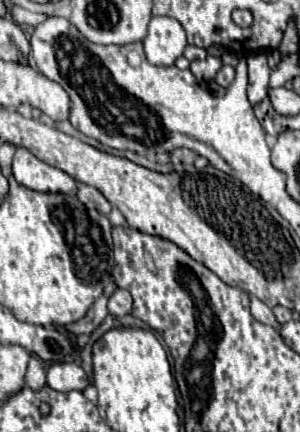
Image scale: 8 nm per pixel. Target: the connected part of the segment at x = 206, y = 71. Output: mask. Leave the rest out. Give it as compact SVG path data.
M208 55L204 60L194 60L190 70L200 82L208 82L216 76L216 72L222 67L222 61L219 57Z

